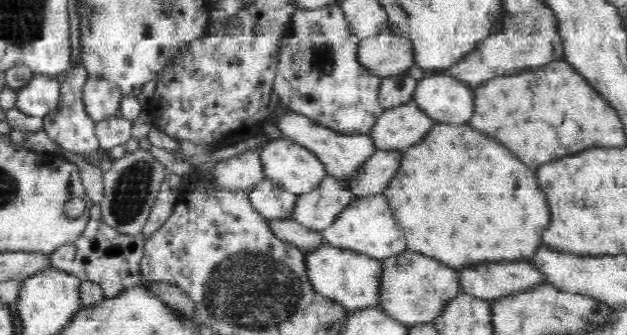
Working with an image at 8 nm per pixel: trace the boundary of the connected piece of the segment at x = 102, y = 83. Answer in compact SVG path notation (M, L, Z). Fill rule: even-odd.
M91 72L86 77L83 98L86 111L94 121L119 115L124 97L121 87L104 75L94 75Z

